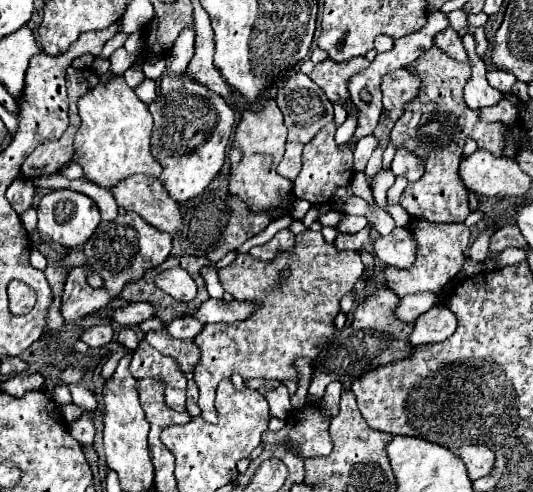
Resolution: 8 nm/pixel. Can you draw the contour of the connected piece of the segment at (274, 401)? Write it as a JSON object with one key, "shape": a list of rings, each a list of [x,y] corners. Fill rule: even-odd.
{"shape":[[[282,384],[278,388],[274,388],[274,390],[264,392],[264,398],[266,398],[268,406],[270,406],[270,414],[276,416],[276,418],[286,418],[288,412],[292,410],[290,394],[288,394],[286,386],[282,386]]]}

